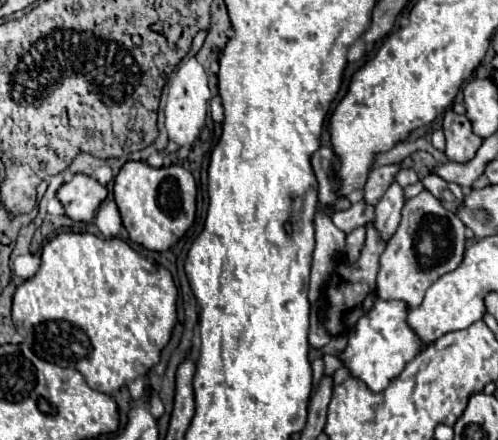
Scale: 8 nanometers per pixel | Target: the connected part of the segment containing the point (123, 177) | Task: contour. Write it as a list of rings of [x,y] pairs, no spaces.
[[[127,161],[115,177],[113,195],[129,239],[151,251],[167,251],[183,237],[195,219],[197,185],[193,175],[179,165],[153,169],[145,161]]]

